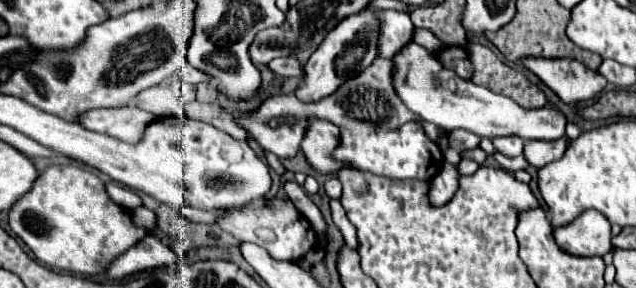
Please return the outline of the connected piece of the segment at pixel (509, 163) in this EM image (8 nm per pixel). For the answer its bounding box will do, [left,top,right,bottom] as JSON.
[494,153,530,171]

